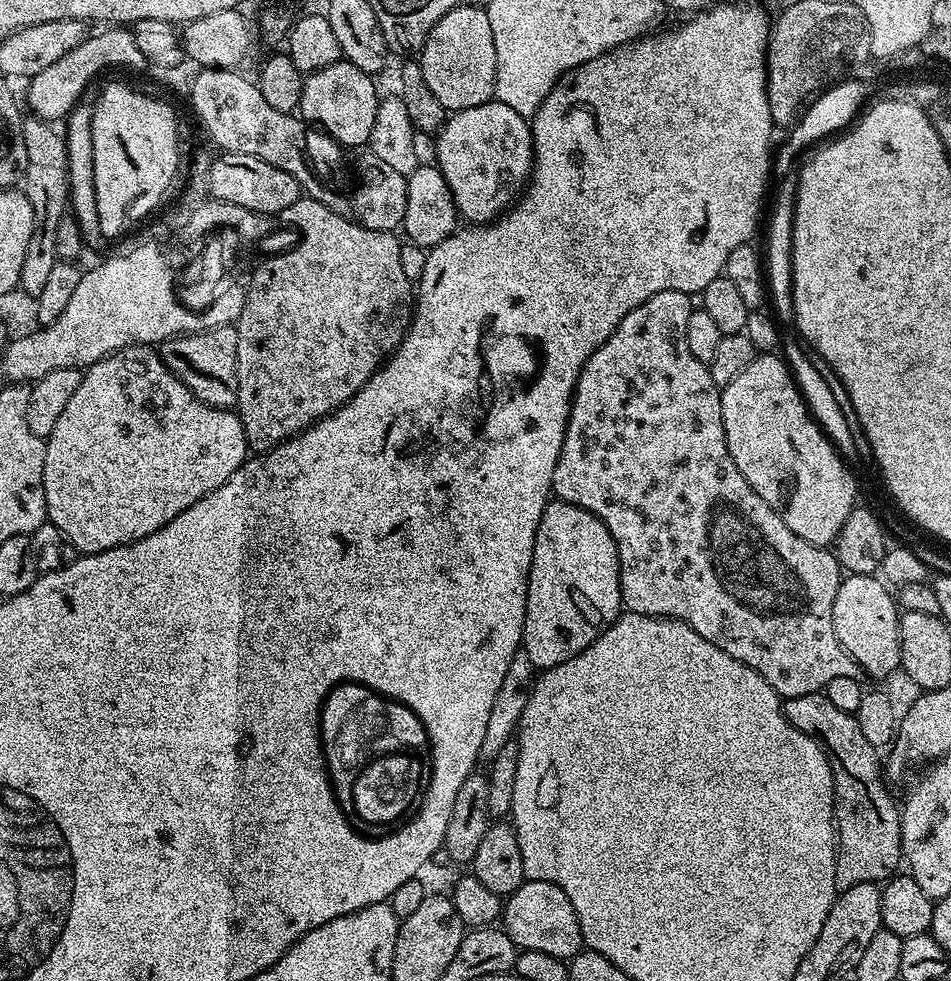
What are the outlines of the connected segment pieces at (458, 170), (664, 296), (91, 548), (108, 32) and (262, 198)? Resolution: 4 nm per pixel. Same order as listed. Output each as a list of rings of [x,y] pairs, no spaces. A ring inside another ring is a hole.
[[[489,102],[452,112],[435,140],[435,167],[440,169],[450,186],[457,213],[473,225],[497,219],[509,207],[512,191],[529,179],[532,129],[529,121],[510,110],[510,106]]]
[[[666,290],[662,294],[654,294],[654,298],[646,298],[642,306],[630,310],[630,314],[622,318],[612,337],[584,363],[576,383],[576,393],[572,395],[572,409],[568,415],[568,429],[562,450],[558,454],[558,466],[554,466],[552,492],[559,499],[590,510],[610,530],[618,546],[620,598],[627,611],[684,621],[698,634],[702,634],[706,642],[714,642],[718,650],[726,650],[730,658],[738,658],[738,662],[753,668],[781,698],[821,691],[833,678],[857,678],[862,672],[860,665],[845,650],[842,642],[838,642],[838,634],[834,634],[832,615],[834,598],[842,579],[840,561],[835,551],[806,542],[806,538],[798,538],[798,534],[794,534],[794,530],[790,530],[790,526],[778,518],[776,511],[762,502],[762,498],[758,498],[750,482],[742,478],[742,470],[734,466],[724,433],[720,401],[722,389],[714,382],[707,364],[698,362],[698,358],[690,354],[690,346],[686,346],[686,322],[690,322],[690,314],[694,310],[694,304],[688,300],[691,300],[689,293],[675,290]]]
[[[132,344],[129,348],[119,348],[117,352],[102,357],[97,364],[90,364],[83,369],[78,390],[66,402],[66,410],[62,410],[58,422],[54,422],[54,430],[46,438],[46,466],[44,467],[44,489],[46,490],[46,506],[48,507],[48,520],[70,542],[74,542],[77,553],[87,554],[90,552],[105,552],[111,548],[117,548],[123,544],[129,544],[135,540],[146,538],[154,534],[166,522],[178,518],[182,510],[194,506],[202,497],[208,496],[217,488],[222,486],[238,470],[249,455],[250,449],[248,439],[244,433],[244,427],[239,415],[227,408],[215,408],[198,399],[190,389],[178,379],[170,369],[164,365],[159,351],[147,344]]]
[[[108,26],[97,36],[89,35],[74,50],[62,54],[56,62],[46,66],[37,76],[31,77],[28,84],[28,104],[32,107],[31,115],[49,122],[63,121],[75,104],[79,104],[88,83],[99,74],[103,68],[112,68],[121,64],[124,68],[136,68],[145,63],[142,50],[138,50],[135,35],[124,26]]]
[[[221,151],[219,155],[217,160],[213,159],[208,165],[206,188],[211,199],[262,212],[271,218],[300,199],[302,195],[300,183],[290,178],[286,170],[278,170],[250,154]]]

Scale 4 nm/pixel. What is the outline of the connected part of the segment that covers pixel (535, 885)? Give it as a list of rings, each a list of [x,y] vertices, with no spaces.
[[[526,880],[523,886],[505,899],[502,927],[523,951],[539,950],[563,960],[572,959],[582,950],[581,927],[577,915],[561,887],[541,880]]]

